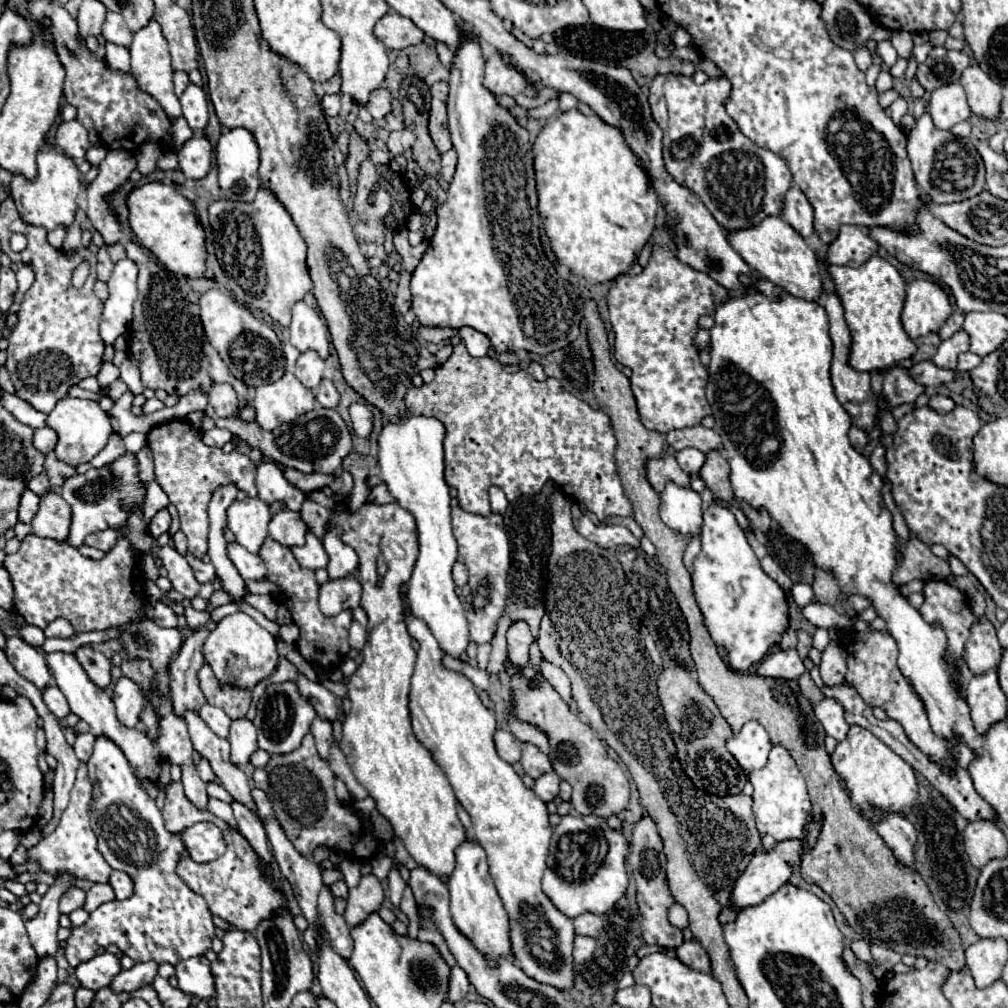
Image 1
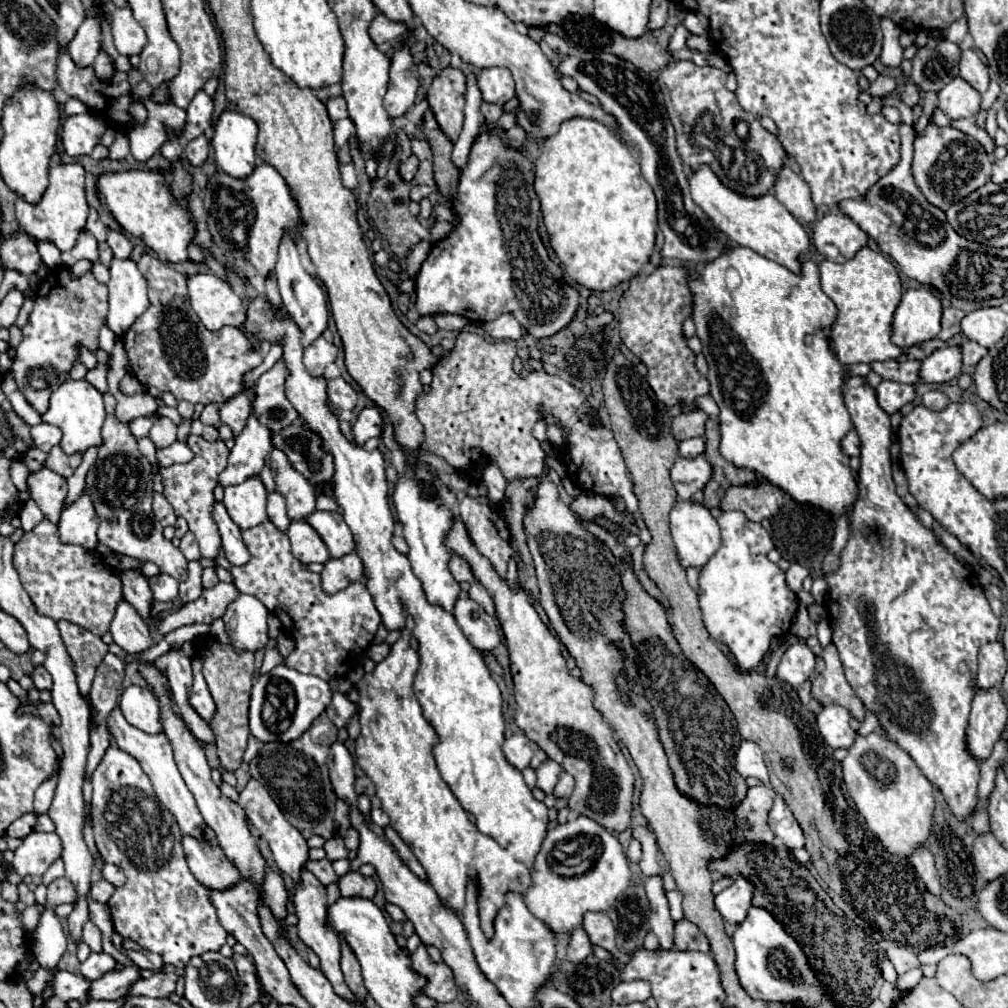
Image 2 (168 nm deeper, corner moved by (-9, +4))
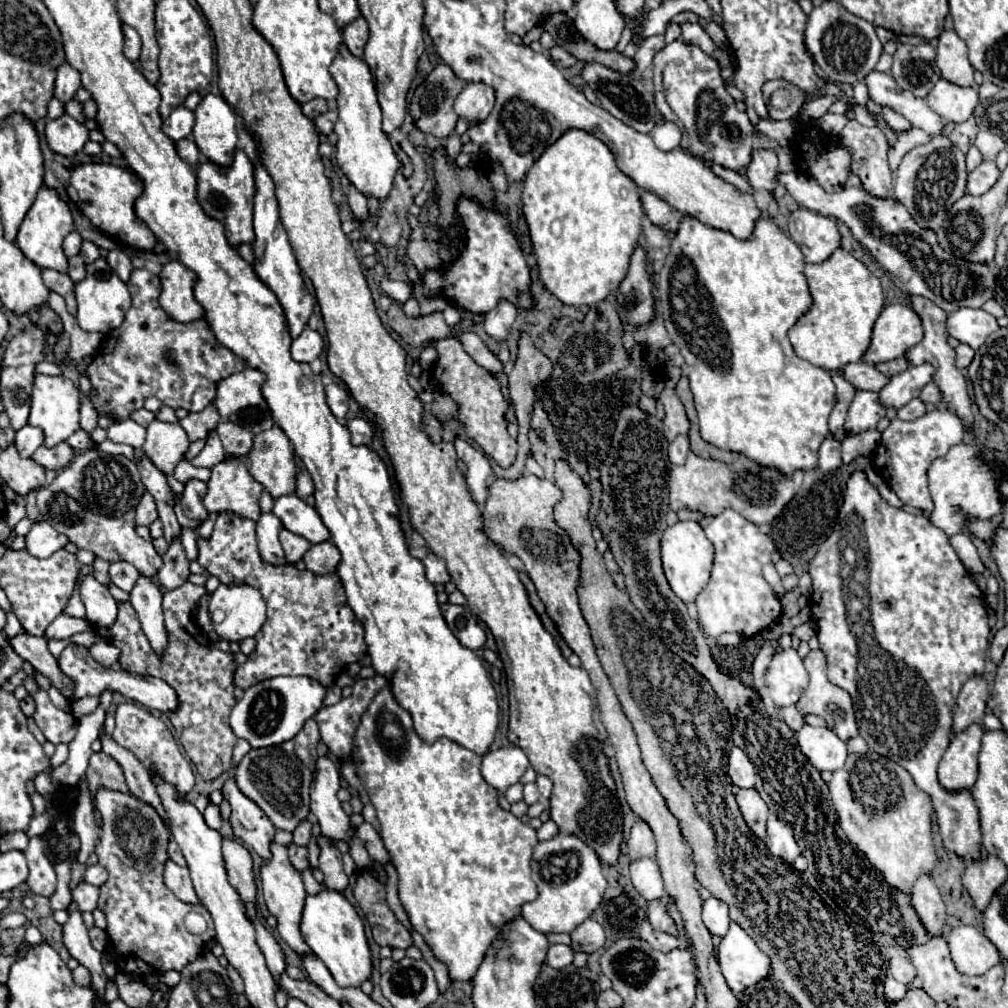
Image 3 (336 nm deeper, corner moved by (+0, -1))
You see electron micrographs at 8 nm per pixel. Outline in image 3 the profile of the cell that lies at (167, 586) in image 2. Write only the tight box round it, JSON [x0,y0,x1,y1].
[109,562,141,592]

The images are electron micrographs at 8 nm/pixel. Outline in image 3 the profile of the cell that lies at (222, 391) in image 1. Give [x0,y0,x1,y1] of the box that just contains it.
[215,422,253,456]

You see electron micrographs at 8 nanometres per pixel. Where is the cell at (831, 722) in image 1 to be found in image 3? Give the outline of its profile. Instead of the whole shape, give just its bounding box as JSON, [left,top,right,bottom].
[797,724,847,770]

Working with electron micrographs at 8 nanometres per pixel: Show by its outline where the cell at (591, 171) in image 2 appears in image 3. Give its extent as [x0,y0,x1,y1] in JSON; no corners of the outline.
[521,130,645,306]

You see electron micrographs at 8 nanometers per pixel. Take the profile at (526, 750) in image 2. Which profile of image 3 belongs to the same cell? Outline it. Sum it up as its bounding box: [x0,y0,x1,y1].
[481,746,529,792]

